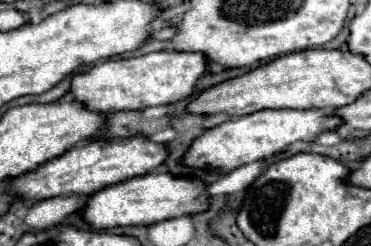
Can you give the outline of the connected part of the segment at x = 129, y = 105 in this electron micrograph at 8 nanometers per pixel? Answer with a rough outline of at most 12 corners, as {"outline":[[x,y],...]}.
{"outline":[[157,51],[71,75],[97,113],[191,95],[205,55]]}

